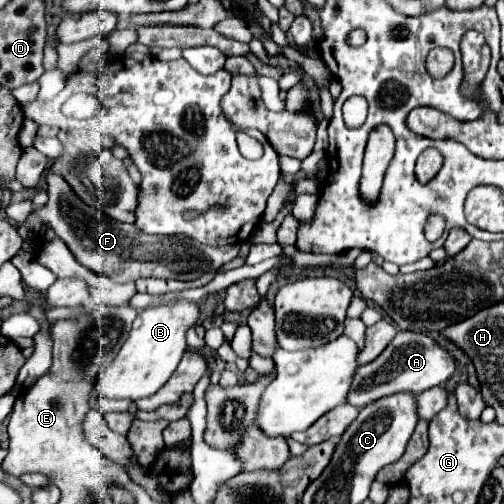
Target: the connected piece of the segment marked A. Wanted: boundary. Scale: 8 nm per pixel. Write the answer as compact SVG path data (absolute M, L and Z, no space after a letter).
M400 331L378 359L358 369L348 403L356 407L364 407L366 403L372 403L374 399L380 399L398 391L422 393L434 385L446 383L452 377L454 369L456 369L456 361L452 353L444 349L442 345L438 345L432 337L422 335L422 333Z

